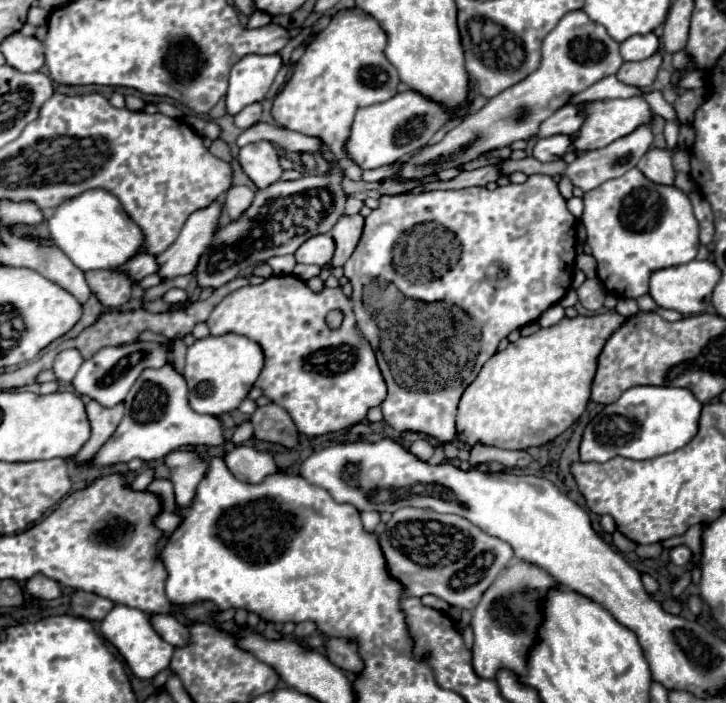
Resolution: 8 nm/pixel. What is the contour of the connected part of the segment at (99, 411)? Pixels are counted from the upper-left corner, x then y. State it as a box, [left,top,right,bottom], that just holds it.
[74,400,124,466]

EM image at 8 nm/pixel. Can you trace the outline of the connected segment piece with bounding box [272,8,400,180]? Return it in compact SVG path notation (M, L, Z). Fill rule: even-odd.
M360 8L340 10L308 44L284 90L274 98L274 120L288 130L322 140L334 152L338 168L350 180L362 180L362 168L356 168L344 152L356 110L386 102L398 92L400 78L396 68L388 62L384 48L386 34L370 14Z

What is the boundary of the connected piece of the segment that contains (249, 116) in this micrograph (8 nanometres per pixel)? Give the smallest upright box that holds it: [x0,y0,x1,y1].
[234,102,262,130]

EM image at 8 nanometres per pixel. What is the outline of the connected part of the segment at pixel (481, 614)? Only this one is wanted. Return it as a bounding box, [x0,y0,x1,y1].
[472,560,558,684]

